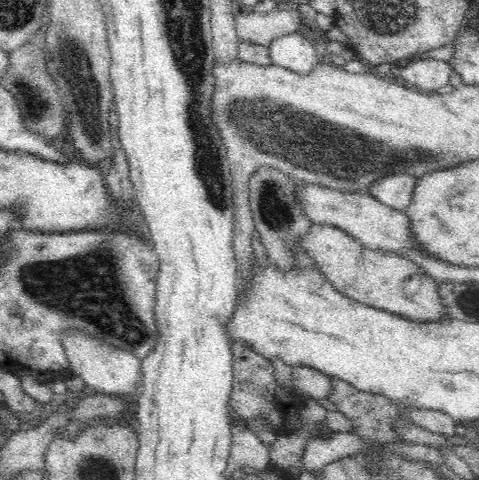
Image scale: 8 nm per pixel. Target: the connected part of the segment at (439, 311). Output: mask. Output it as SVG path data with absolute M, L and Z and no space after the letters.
M313 223L302 236L300 245L310 253L320 272L340 293L366 306L387 310L414 322L438 322L450 317L446 307L440 303L439 284L405 256L372 250L329 224Z

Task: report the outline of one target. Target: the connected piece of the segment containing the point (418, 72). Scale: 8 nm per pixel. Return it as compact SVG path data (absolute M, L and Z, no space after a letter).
M432 58L412 61L401 71L405 87L421 92L436 92L438 88L445 87L453 74L448 61Z

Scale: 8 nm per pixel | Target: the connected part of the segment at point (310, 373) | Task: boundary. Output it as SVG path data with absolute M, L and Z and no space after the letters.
M296 365L292 367L292 377L301 394L327 404L332 383L326 374L308 365Z

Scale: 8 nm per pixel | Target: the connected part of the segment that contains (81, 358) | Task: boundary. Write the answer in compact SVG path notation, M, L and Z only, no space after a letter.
M62 330L62 345L73 374L80 375L90 392L130 396L142 380L141 360L131 352L88 336L81 330Z

